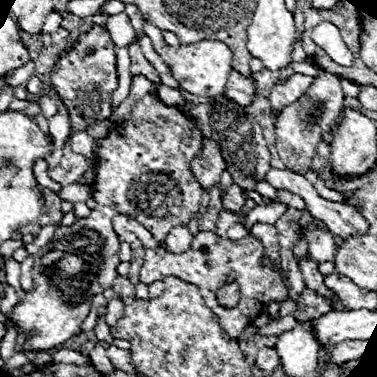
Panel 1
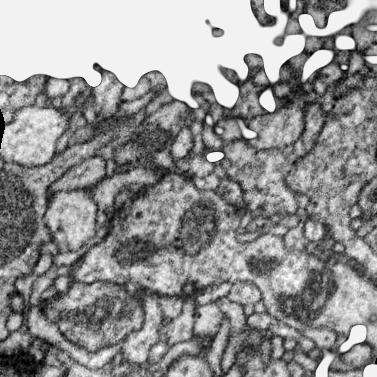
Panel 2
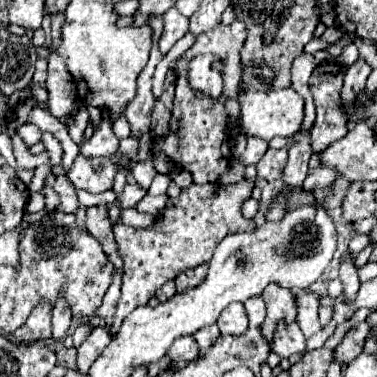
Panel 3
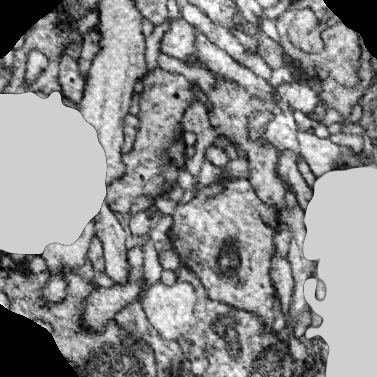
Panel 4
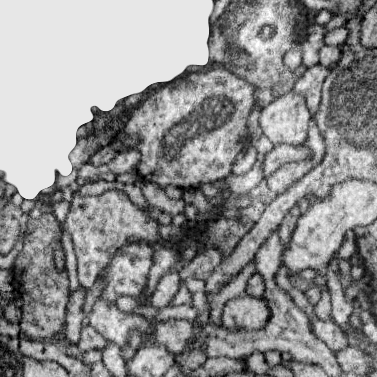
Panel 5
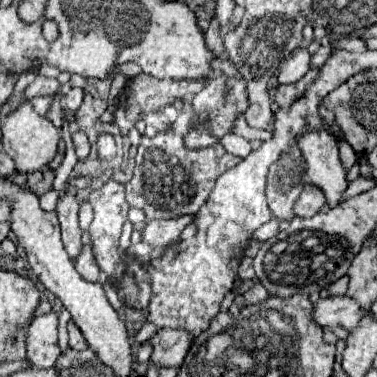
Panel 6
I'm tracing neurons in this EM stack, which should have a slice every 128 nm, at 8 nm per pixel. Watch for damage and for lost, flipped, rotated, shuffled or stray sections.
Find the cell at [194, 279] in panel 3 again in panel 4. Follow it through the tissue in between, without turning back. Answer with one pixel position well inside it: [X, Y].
[131, 125]

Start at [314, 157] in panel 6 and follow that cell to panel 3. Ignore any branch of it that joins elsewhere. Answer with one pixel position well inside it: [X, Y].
[280, 113]

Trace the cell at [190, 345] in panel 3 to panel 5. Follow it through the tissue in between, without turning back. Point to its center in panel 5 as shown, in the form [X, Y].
[151, 365]

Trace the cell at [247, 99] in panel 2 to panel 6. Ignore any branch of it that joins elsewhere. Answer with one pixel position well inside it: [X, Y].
[131, 278]

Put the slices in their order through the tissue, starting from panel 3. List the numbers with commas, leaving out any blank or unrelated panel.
3, 4, 5, 2, 1, 6

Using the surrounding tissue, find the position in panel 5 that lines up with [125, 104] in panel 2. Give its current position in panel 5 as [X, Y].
[273, 252]

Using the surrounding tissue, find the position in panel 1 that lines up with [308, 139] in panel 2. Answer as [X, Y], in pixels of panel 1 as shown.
[209, 316]

